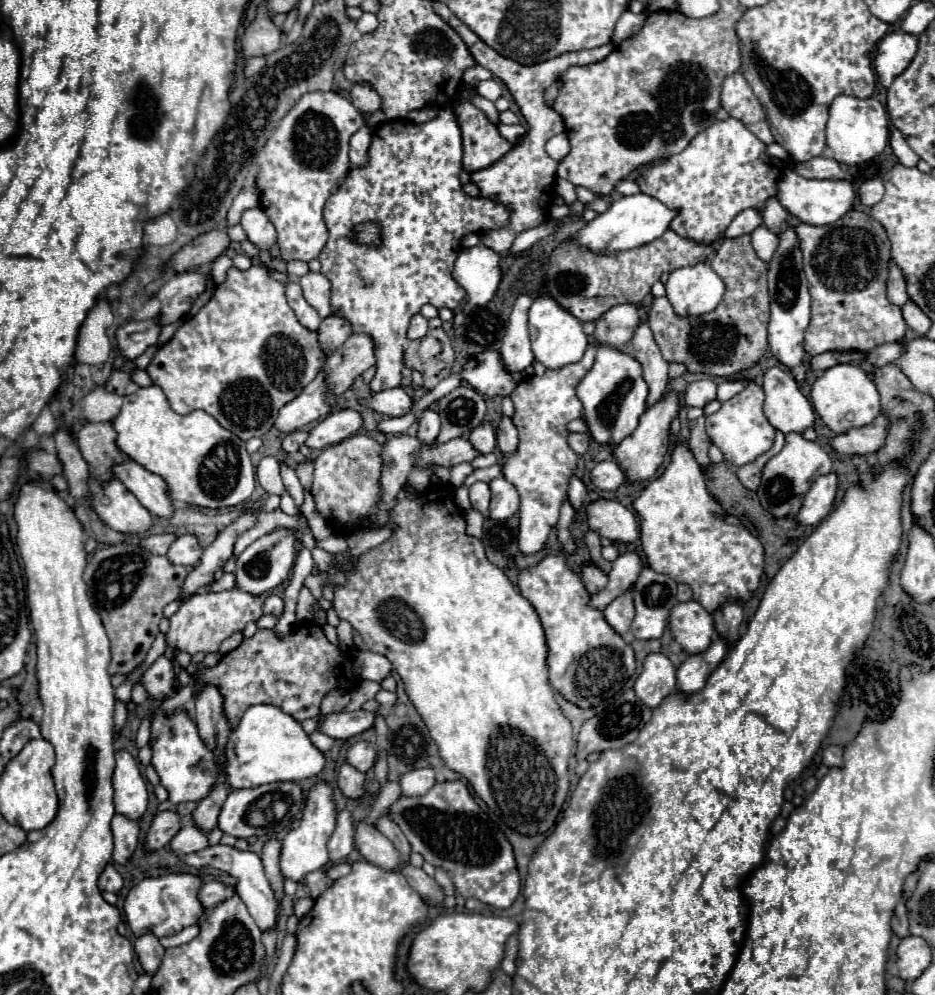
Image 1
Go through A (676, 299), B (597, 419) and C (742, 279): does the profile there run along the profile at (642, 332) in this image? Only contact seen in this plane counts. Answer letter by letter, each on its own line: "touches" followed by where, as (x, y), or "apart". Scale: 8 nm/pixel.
A: apart
B: touches (642, 375)
C: touches (656, 343)

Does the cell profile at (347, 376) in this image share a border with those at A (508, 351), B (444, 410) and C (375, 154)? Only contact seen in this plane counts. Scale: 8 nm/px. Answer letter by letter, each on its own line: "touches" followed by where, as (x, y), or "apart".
A: apart
B: apart
C: touches (373, 343)

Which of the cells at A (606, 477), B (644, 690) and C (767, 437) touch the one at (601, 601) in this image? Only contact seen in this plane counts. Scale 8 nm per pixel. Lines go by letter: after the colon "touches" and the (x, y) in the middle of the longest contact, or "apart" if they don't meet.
A: apart
B: apart
C: apart

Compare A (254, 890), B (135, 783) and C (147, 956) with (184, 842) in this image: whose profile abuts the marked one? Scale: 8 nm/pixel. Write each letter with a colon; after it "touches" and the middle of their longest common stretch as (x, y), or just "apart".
A: touches (194, 851)
B: apart
C: apart

